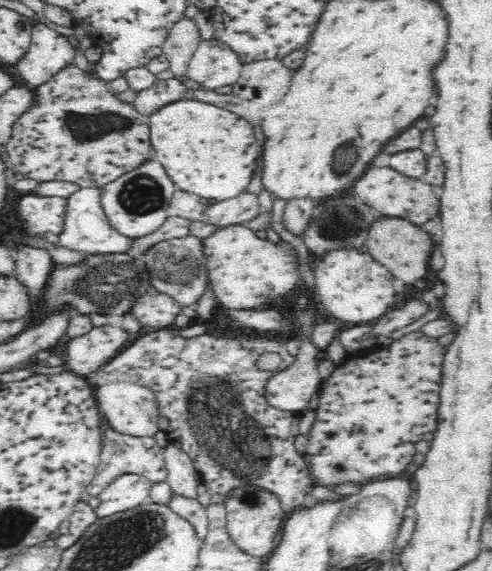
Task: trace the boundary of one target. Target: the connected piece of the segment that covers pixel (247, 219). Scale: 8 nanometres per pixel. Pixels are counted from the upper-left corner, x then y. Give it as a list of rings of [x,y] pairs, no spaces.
[[[244,191],[234,198],[216,201],[204,208],[201,220],[217,227],[234,224],[253,225],[261,219],[258,192]]]

